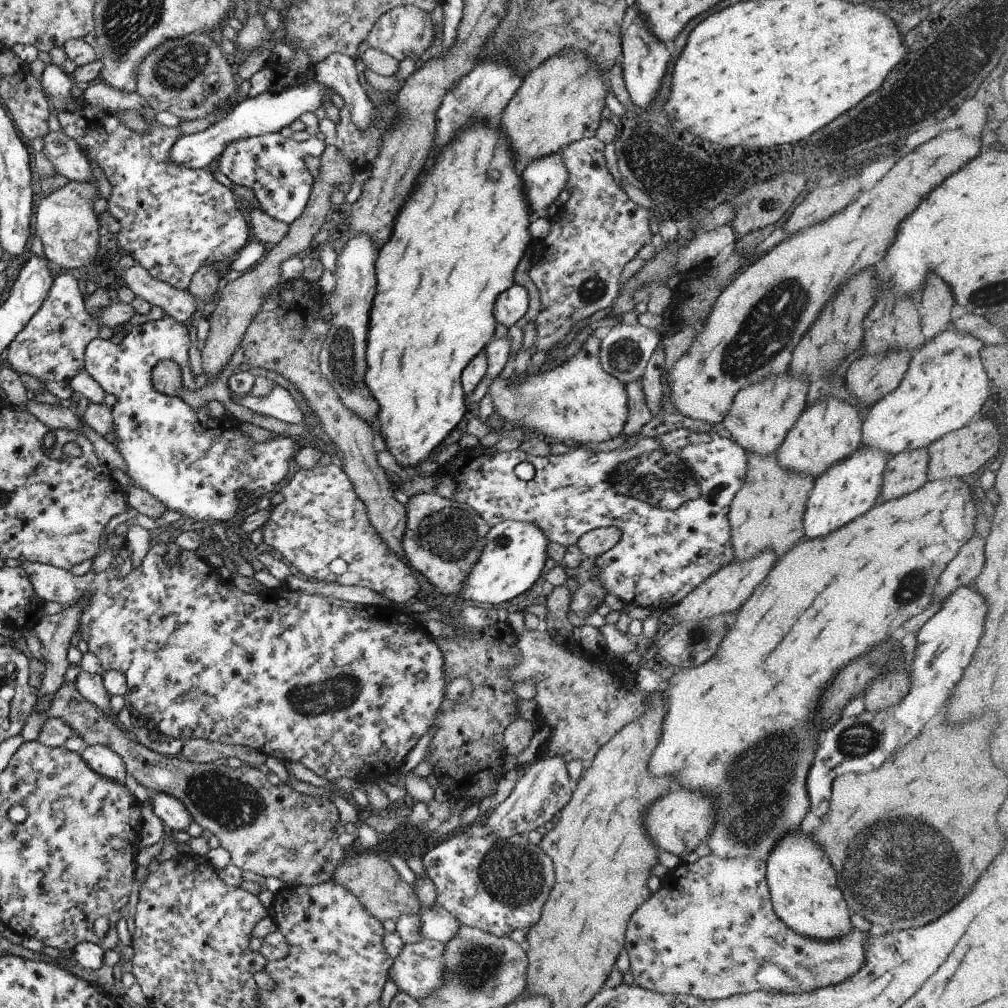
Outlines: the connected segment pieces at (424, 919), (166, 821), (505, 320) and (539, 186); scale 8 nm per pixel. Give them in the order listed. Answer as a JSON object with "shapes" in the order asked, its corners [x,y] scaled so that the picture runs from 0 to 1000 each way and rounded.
{"shapes":[[[[434,896],[426,899],[424,903],[417,901],[413,908],[416,909],[416,915],[418,915],[418,921],[416,921],[418,931],[439,935],[439,937],[445,935],[457,919],[451,909],[445,907]]],[[[154,785],[148,786],[147,793],[150,796],[150,806],[158,812],[166,825],[184,824],[190,814],[182,798],[172,790]]],[[[508,282],[491,296],[488,304],[491,319],[505,324],[521,312],[525,294],[521,286]]],[[[554,150],[518,165],[516,175],[526,212],[540,214],[545,202],[561,187],[563,167],[559,165],[559,155]]]]}

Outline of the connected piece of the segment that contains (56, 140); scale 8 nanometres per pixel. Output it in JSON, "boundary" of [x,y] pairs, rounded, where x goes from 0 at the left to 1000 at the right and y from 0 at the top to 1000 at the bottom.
{"boundary":[[[49,130],[42,138],[43,155],[53,164],[55,172],[63,174],[67,180],[88,181],[90,179],[90,167],[88,167],[87,159],[78,145],[74,143],[74,139],[70,139],[68,135],[64,135],[61,130]]]}

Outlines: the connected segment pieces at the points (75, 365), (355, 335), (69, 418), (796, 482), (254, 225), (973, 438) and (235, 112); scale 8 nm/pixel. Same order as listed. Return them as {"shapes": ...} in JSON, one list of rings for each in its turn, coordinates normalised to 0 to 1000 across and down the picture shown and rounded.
{"shapes":[[[[69,271],[54,273],[47,296],[33,312],[25,325],[7,342],[7,359],[18,372],[27,372],[41,379],[69,379],[83,365],[83,347],[97,333],[97,318],[92,317],[82,304],[82,289],[78,278]]],[[[354,232],[342,239],[334,258],[332,257],[332,284],[324,294],[328,308],[327,324],[315,351],[318,373],[328,381],[342,405],[346,405],[356,417],[362,417],[370,426],[374,421],[374,399],[370,397],[362,377],[362,346],[366,307],[372,292],[372,257],[375,246],[364,232]]],[[[34,396],[25,399],[25,405],[29,411],[32,411],[41,421],[45,421],[51,428],[64,426],[68,429],[82,429],[80,417],[73,411],[71,405],[40,401]]],[[[738,447],[740,466],[737,480],[725,494],[721,508],[728,556],[741,556],[757,548],[769,548],[769,555],[777,552],[798,532],[796,514],[807,472],[793,468],[779,468],[771,460],[770,448],[755,452]]],[[[235,196],[235,207],[242,208],[248,216],[248,232],[250,238],[256,239],[262,244],[268,245],[275,242],[285,230],[286,222],[270,217],[257,206],[240,203],[240,198]]],[[[963,417],[953,425],[927,437],[919,443],[919,446],[922,452],[919,466],[920,477],[947,474],[947,472],[953,474],[953,472],[969,468],[969,464],[973,464],[991,446],[991,431],[989,431],[989,425],[981,417],[977,417],[977,423],[975,419]]],[[[309,77],[297,85],[281,90],[265,90],[252,96],[237,97],[225,109],[223,117],[217,121],[207,124],[200,131],[182,134],[174,139],[166,155],[174,165],[184,165],[189,169],[210,167],[221,147],[225,147],[225,143],[229,143],[231,139],[276,131],[281,125],[287,125],[301,111],[313,111],[316,105],[323,104],[320,99],[326,97],[324,93],[328,90],[325,85]]]]}

